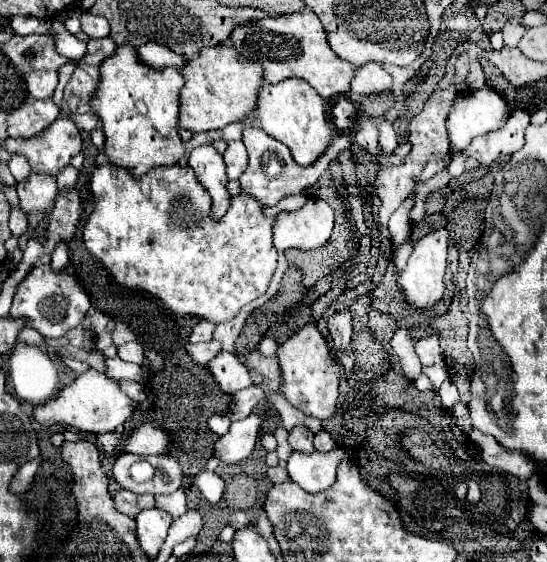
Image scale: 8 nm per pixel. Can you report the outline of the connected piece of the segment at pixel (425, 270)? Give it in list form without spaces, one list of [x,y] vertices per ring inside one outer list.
[[[434,228],[420,240],[416,240],[412,256],[404,272],[400,274],[400,286],[406,290],[408,304],[416,308],[434,306],[444,294],[444,270],[446,270],[446,248],[448,248],[448,232],[444,228]]]

